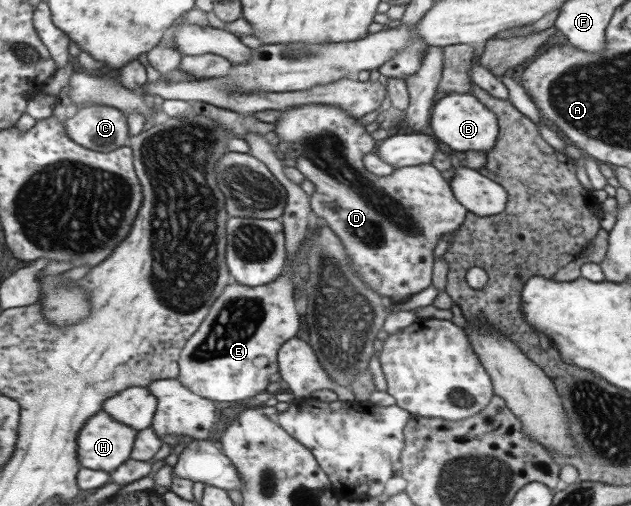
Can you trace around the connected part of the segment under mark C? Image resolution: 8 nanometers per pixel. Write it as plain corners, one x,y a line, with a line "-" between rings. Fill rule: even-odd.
94,104
90,107
78,108
78,112
74,117
70,117
64,123
69,136
77,141
80,145
93,149
102,153
110,153
115,149
129,145
130,129
128,125
128,115
121,109

